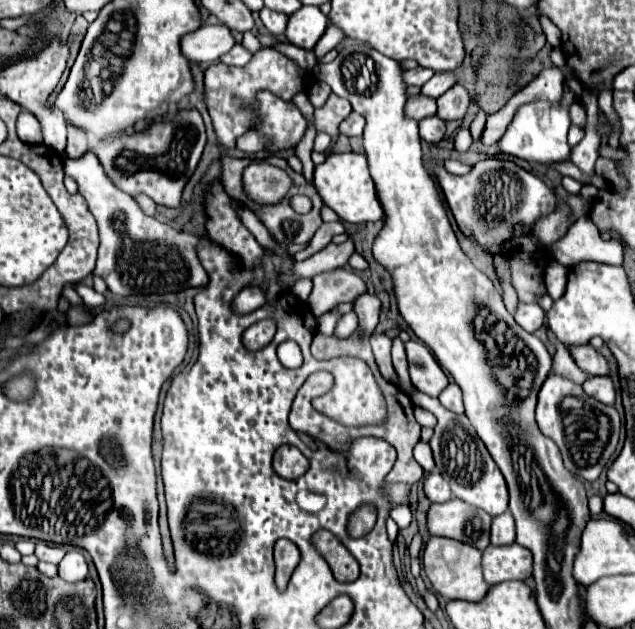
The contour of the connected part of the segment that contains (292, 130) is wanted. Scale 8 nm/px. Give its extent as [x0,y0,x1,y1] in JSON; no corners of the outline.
[256,92,306,152]

